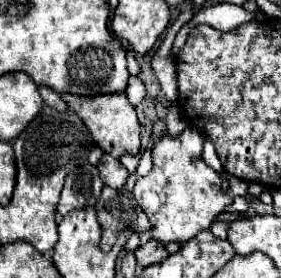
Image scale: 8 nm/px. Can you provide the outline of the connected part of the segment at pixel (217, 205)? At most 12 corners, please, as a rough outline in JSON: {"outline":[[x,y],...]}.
{"outline":[[163,135],[133,195],[149,237],[187,243],[248,183],[201,161],[203,135]]}

